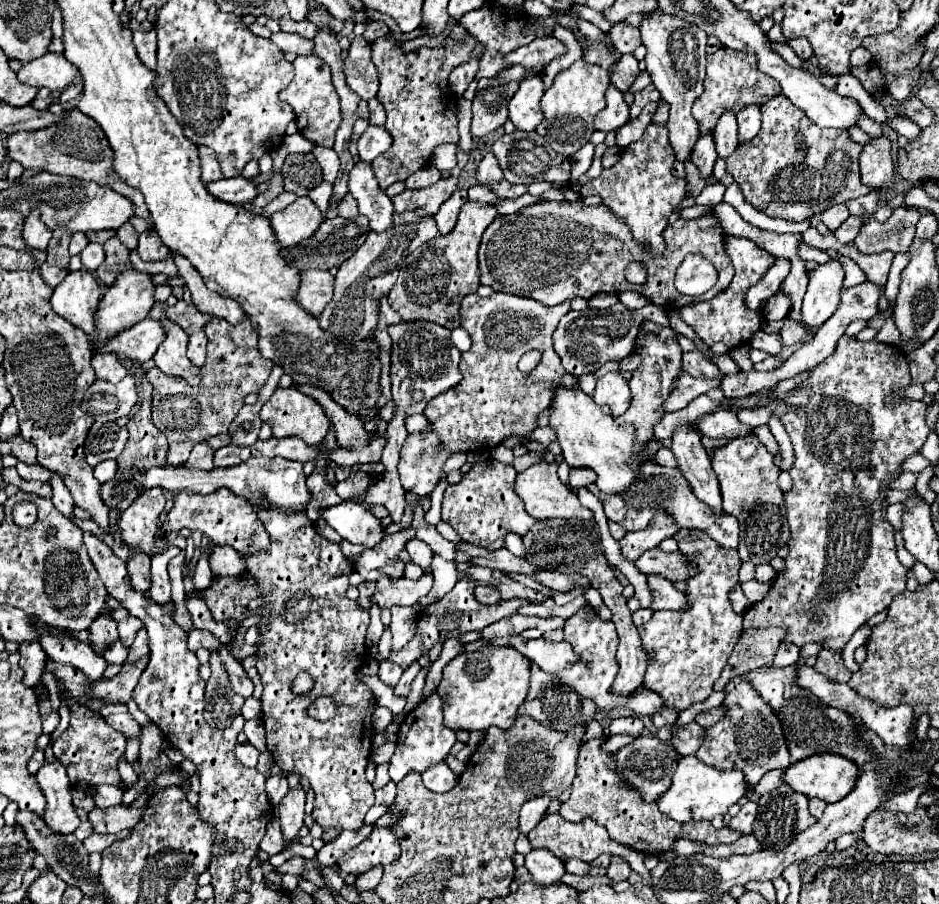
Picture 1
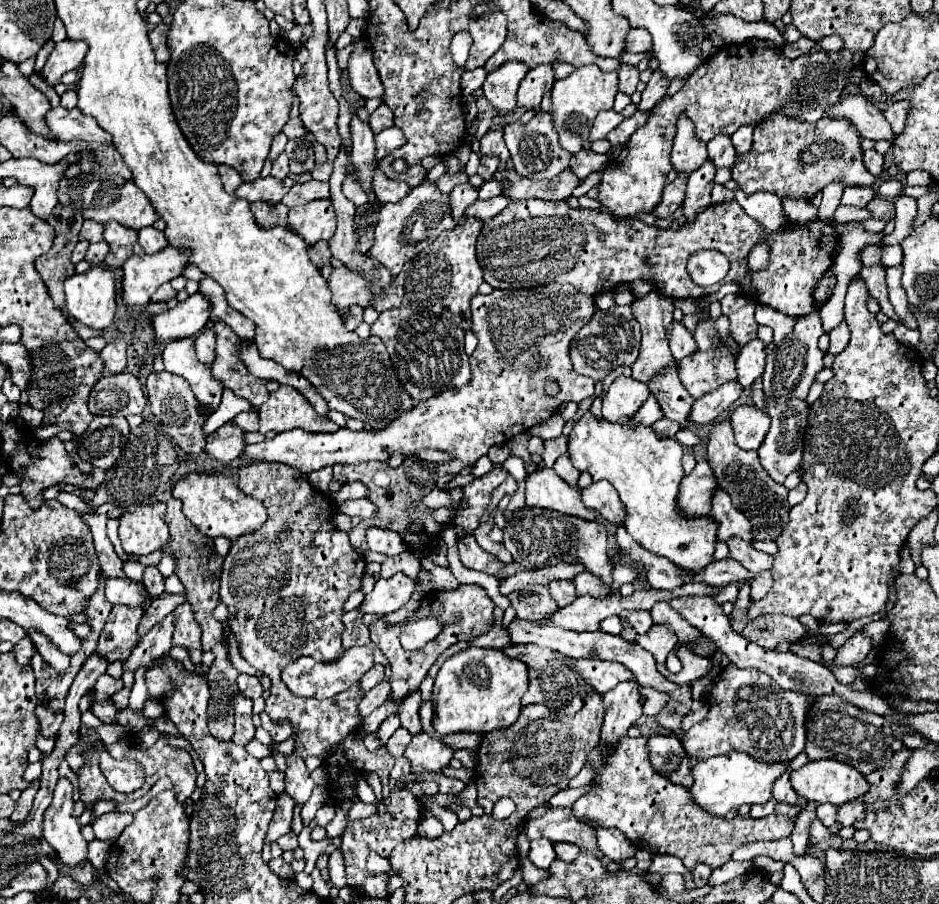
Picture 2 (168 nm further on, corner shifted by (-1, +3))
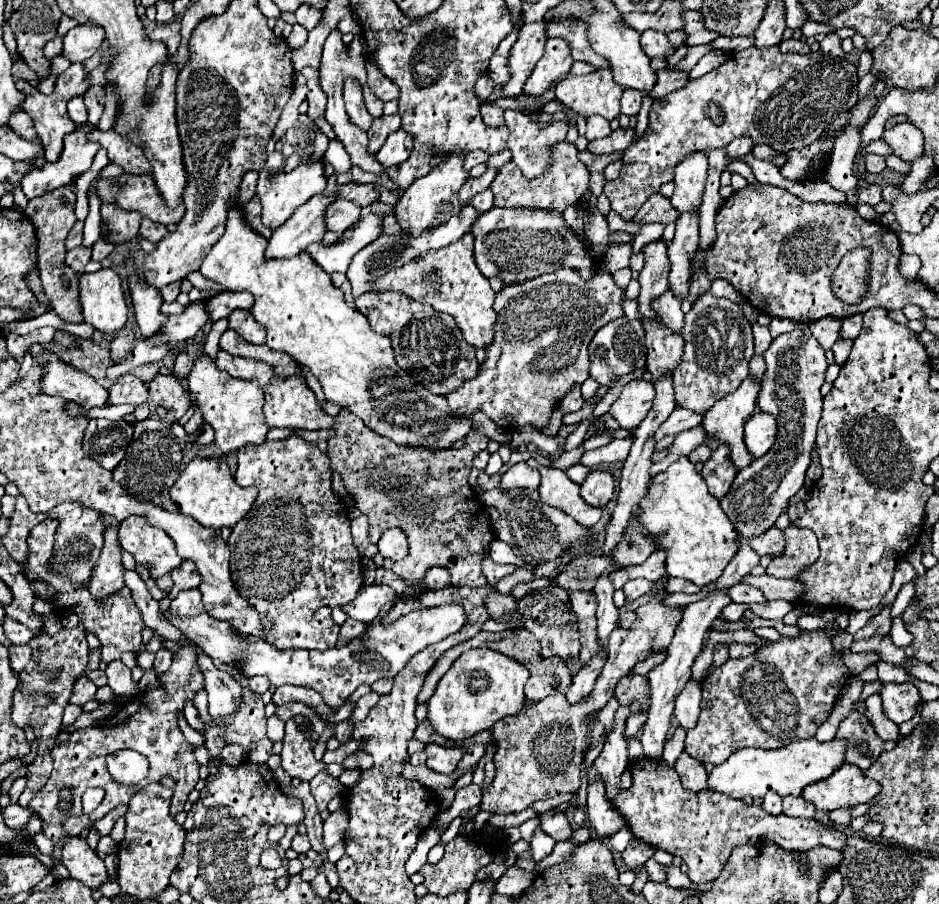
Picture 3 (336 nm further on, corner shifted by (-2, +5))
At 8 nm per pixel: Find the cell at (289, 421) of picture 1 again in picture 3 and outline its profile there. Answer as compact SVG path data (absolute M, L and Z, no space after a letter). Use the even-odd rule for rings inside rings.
M288 376L288 378L274 378L272 384L264 388L266 404L264 416L268 426L276 428L304 428L304 430L328 430L334 424L334 418L324 414L320 408L314 392L306 386L302 376Z

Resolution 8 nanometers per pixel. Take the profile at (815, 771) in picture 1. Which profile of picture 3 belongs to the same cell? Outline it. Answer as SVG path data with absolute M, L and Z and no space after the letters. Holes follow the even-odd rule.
M844 764L830 778L804 788L802 798L820 810L836 810L874 800L880 794L880 784L864 776L858 766Z

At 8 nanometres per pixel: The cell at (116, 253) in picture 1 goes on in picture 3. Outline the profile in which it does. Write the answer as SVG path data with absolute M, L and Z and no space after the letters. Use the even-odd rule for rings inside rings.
M102 204L102 226L110 228L110 240L124 244L138 234L142 216L138 212L126 212L118 204Z

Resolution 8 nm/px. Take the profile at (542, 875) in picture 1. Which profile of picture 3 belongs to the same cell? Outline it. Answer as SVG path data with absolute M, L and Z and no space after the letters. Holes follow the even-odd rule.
M536 828L534 834L532 834L532 840L530 840L530 848L532 848L532 858L534 858L534 862L538 862L538 860L542 860L544 856L548 856L548 854L552 852L554 844L556 844L556 842L554 842L552 836L548 836L546 832L542 832L540 828Z

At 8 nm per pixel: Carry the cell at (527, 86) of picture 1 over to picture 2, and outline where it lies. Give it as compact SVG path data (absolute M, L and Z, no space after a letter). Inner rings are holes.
M539 64L537 68L531 68L527 76L521 80L519 92L517 92L517 106L523 110L541 110L541 98L545 90L549 90L555 82L551 64Z

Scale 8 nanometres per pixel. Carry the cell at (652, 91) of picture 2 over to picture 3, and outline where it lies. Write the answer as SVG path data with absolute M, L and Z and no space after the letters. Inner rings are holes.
M658 70L658 82L652 90L652 96L654 98L664 98L666 94L674 92L674 90L680 90L684 84L688 84L688 72L682 72L682 70Z

